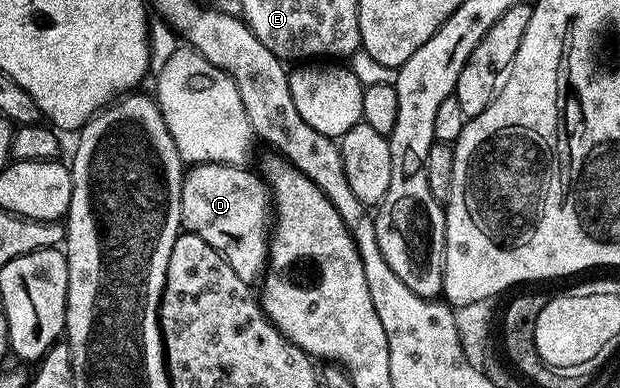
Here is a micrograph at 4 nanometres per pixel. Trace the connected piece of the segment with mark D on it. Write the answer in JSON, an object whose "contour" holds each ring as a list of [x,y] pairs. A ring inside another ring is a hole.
{"contour":[[[239,164],[192,165],[181,178],[179,214],[184,231],[203,238],[203,242],[214,248],[245,284],[252,285],[262,279],[269,259],[267,229],[271,224],[271,193],[264,179],[256,171],[248,172],[247,169]]]}

